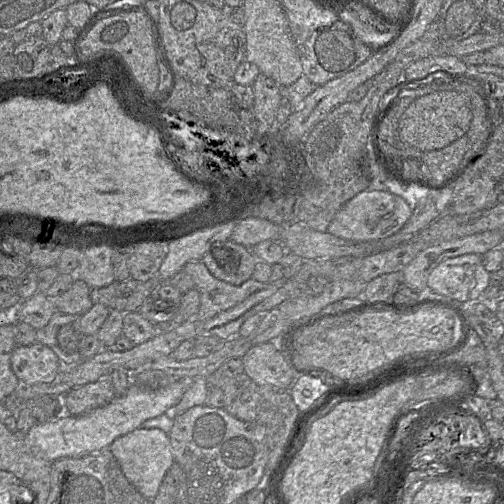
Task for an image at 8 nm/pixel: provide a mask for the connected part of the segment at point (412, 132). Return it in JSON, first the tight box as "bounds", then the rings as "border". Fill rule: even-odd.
{"bounds":[399,91,473,151],"border":[[[438,91],[415,99],[399,119],[400,140],[419,151],[447,147],[466,135],[473,119],[470,98],[457,91]]]}

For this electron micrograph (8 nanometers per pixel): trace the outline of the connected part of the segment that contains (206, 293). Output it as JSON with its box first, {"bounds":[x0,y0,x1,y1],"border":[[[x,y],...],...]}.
{"bounds":[182,261,267,321],"border":[[[191,261],[182,270],[192,277],[194,288],[200,293],[200,308],[195,318],[201,321],[236,306],[267,286],[252,277],[239,286],[231,285],[214,277],[202,261]]]}

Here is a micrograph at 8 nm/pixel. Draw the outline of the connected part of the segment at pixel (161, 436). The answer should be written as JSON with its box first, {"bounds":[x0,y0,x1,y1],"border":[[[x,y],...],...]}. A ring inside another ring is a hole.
{"bounds":[109,428,174,501],"border":[[[137,428],[115,439],[109,446],[127,479],[151,501],[174,462],[169,435],[159,428]]]}

